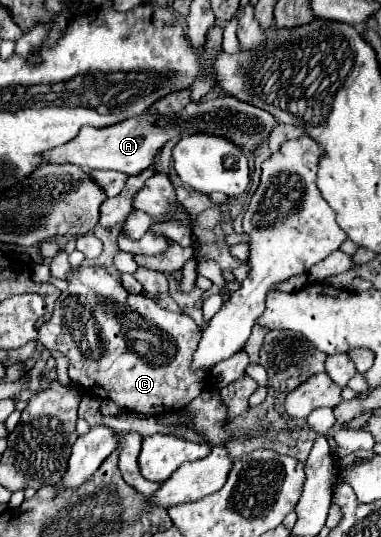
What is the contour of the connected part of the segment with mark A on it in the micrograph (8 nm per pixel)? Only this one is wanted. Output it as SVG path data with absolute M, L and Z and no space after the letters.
M182 90L182 92L174 92L174 94L162 98L160 102L156 102L150 108L150 112L154 112L154 114L128 118L126 122L102 128L102 130L84 126L80 130L78 138L70 140L66 146L58 146L58 150L50 150L50 154L46 154L46 156L50 162L58 162L58 164L70 162L70 164L78 164L82 168L140 174L142 170L146 170L154 164L154 158L170 140L176 142L190 134L212 134L212 136L222 136L222 138L230 140L244 152L254 152L262 142L268 142L270 132L278 126L278 122L272 114L268 114L256 106L250 106L246 102L240 102L232 96L218 96L216 100L202 100L196 104L194 102L188 104L188 102L190 102L190 90Z

